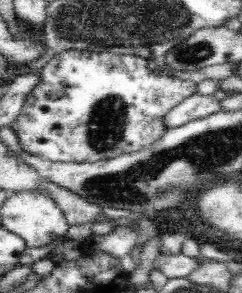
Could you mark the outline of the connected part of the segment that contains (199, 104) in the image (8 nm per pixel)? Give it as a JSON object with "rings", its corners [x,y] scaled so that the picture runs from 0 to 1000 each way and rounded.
{"rings":[[[810,314],[802,328],[760,334],[744,355],[711,365],[711,375],[694,375],[694,389],[682,389],[669,413],[694,440],[736,437],[789,410],[868,396],[905,375],[901,348],[884,348],[868,328],[826,328]]]}

